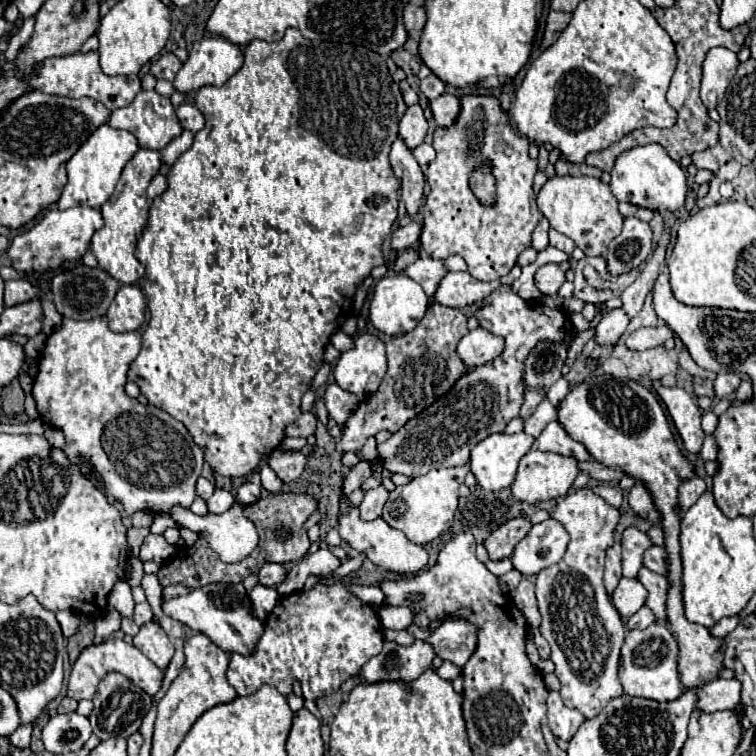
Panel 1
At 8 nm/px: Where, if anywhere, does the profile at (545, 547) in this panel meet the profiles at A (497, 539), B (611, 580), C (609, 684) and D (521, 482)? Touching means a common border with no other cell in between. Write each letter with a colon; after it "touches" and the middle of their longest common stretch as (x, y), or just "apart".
A: touches (520, 541)
B: apart
C: touches (566, 547)
D: apart

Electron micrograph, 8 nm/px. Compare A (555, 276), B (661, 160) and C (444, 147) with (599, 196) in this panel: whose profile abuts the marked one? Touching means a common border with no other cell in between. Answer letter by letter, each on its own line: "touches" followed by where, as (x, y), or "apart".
A: apart
B: touches (612, 193)
C: touches (538, 207)

